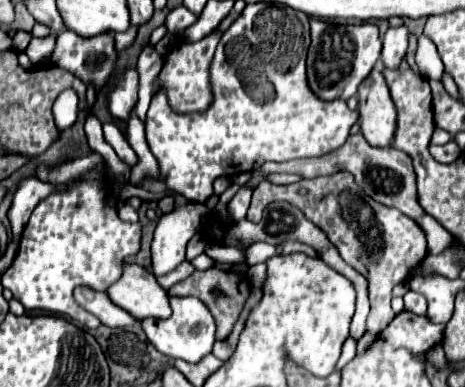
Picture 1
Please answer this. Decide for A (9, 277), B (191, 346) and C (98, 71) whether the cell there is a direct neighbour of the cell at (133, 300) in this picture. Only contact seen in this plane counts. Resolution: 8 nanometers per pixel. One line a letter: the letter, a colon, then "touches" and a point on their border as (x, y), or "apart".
A: touches (117, 278)
B: touches (162, 317)
C: apart

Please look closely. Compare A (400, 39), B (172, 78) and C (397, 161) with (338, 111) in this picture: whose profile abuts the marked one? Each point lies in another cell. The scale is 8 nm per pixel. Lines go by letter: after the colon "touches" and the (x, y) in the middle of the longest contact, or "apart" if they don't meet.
A: apart
B: touches (210, 87)
C: touches (303, 157)

